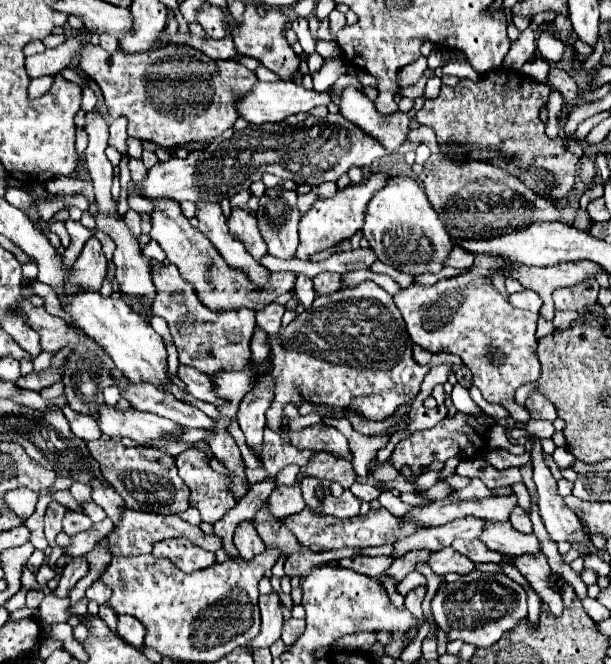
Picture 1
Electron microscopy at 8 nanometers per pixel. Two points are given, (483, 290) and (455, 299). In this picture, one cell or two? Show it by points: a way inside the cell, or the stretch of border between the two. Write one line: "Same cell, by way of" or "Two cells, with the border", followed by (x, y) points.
Same cell, by way of (467, 292)

